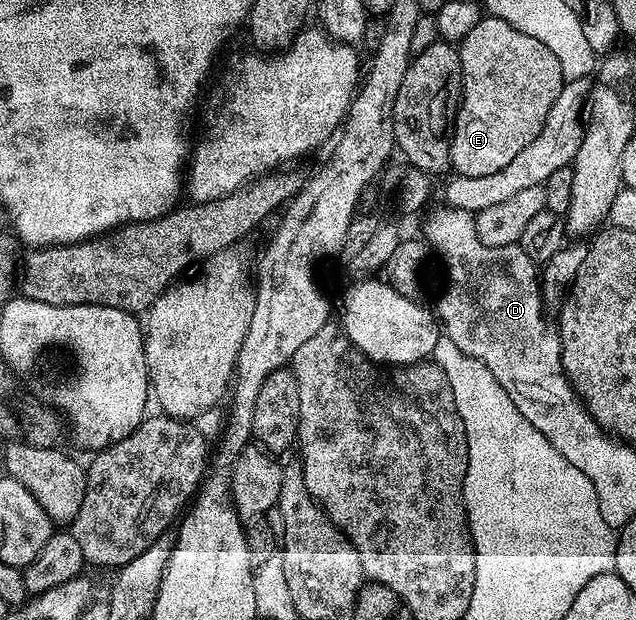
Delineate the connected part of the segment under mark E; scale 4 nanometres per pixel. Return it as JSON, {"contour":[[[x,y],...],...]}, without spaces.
{"contour":[[[483,16],[471,32],[459,44],[461,52],[461,100],[457,103],[457,116],[453,120],[453,139],[449,142],[449,161],[452,169],[463,176],[491,176],[523,148],[539,136],[543,124],[547,120],[547,112],[551,112],[551,104],[559,96],[566,80],[561,71],[559,60],[555,60],[555,52],[547,48],[547,44],[539,44],[535,36],[527,36],[527,32],[519,32],[507,20]]]}

